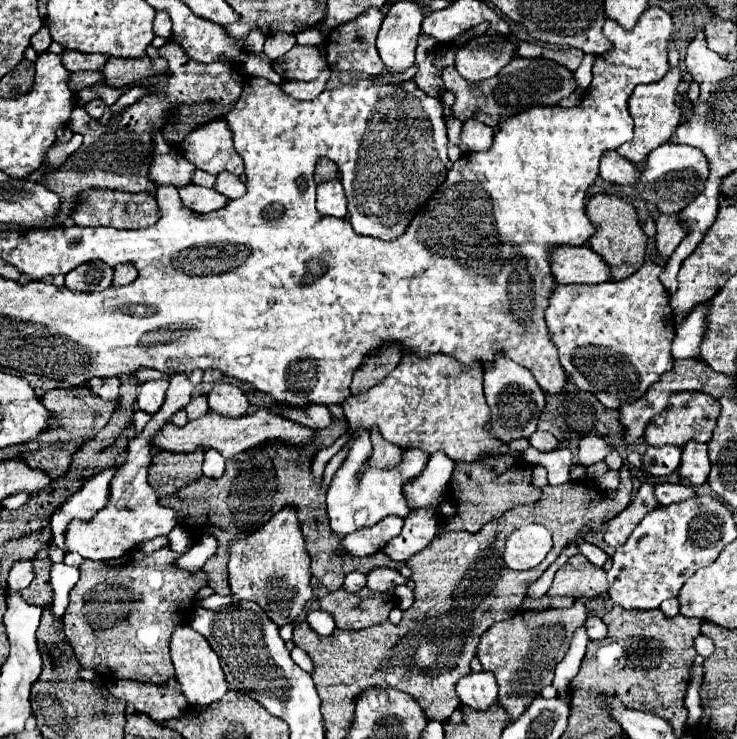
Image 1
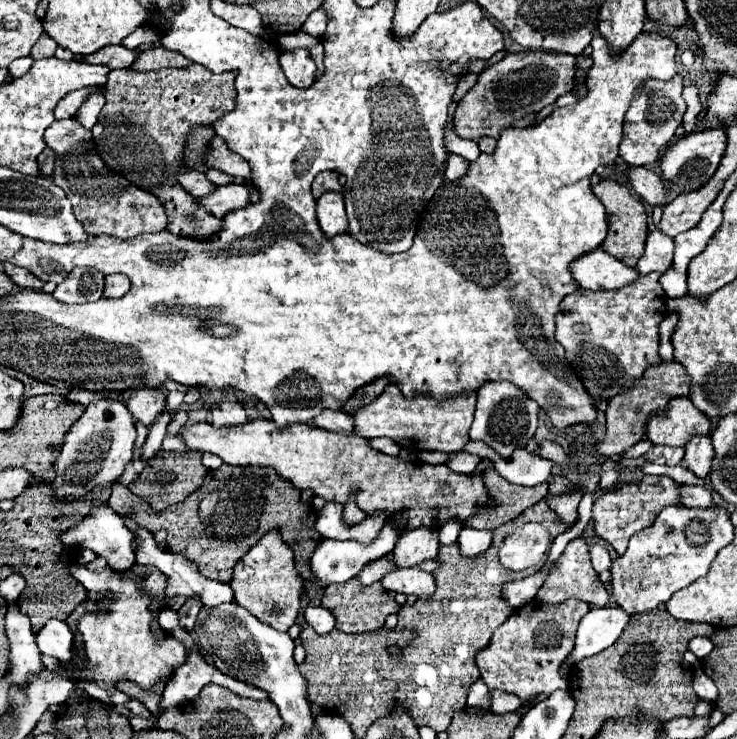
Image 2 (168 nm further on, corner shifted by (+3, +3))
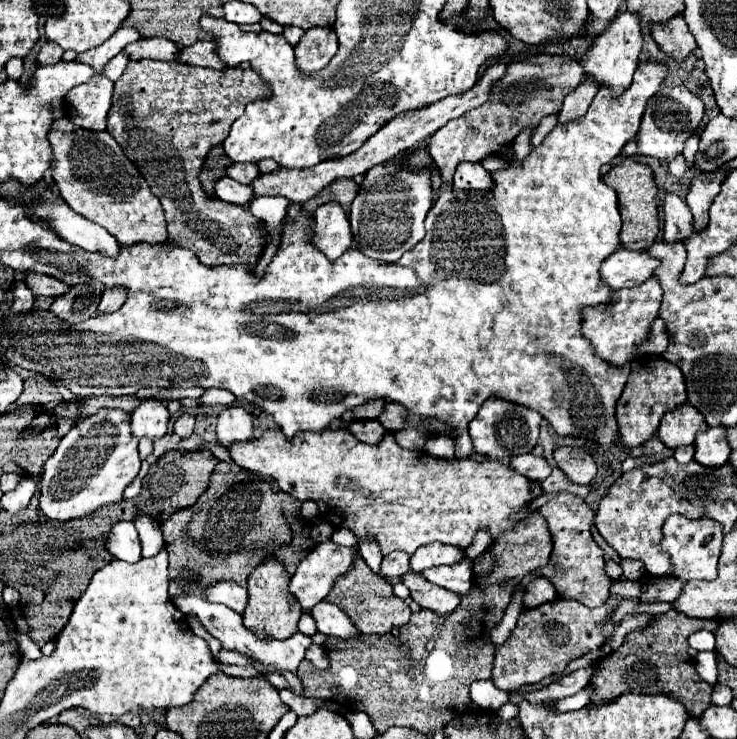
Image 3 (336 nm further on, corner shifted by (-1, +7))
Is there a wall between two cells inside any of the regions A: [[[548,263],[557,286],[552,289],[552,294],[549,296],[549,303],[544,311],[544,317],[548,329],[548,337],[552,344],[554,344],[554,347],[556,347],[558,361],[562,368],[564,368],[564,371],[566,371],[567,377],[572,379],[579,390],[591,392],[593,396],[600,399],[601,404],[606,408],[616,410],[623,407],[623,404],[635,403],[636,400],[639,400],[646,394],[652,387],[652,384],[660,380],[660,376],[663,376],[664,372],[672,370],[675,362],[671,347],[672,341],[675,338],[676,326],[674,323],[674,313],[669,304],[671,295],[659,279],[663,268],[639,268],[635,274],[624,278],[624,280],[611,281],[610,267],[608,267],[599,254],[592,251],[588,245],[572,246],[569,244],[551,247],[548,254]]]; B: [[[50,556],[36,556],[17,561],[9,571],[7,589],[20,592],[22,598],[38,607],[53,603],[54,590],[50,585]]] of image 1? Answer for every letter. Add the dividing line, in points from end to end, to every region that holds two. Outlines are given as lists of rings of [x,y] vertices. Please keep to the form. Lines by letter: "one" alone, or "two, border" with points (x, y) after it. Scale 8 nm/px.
A: two, border (610, 281), (583, 283), (557, 285)
B: two, border (33, 558), (32, 579), (20, 592)

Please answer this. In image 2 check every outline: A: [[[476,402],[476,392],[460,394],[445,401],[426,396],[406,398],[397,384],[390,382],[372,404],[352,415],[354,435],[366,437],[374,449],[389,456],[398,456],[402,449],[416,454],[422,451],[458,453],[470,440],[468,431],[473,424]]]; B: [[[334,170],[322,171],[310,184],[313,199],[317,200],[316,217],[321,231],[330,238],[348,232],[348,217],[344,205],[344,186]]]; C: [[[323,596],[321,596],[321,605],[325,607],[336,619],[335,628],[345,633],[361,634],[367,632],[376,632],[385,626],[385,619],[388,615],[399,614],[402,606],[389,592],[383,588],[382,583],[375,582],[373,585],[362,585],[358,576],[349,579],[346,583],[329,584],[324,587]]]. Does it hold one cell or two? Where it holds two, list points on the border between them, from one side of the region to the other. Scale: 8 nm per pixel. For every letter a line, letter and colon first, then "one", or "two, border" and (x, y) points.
A: two, border (370, 440), (374, 437), (388, 437), (402, 448)
B: two, border (342, 193), (328, 191), (317, 200)
C: one

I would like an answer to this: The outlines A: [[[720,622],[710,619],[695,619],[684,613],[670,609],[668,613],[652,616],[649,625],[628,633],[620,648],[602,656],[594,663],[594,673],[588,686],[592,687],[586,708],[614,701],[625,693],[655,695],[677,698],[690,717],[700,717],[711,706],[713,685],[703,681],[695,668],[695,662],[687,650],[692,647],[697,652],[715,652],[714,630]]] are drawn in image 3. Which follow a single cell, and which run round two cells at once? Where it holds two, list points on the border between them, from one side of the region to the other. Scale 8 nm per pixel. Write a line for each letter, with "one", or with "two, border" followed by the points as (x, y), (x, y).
A: two, border (712, 631), (710, 629), (699, 629), (694, 632), (687, 640), (690, 646)

